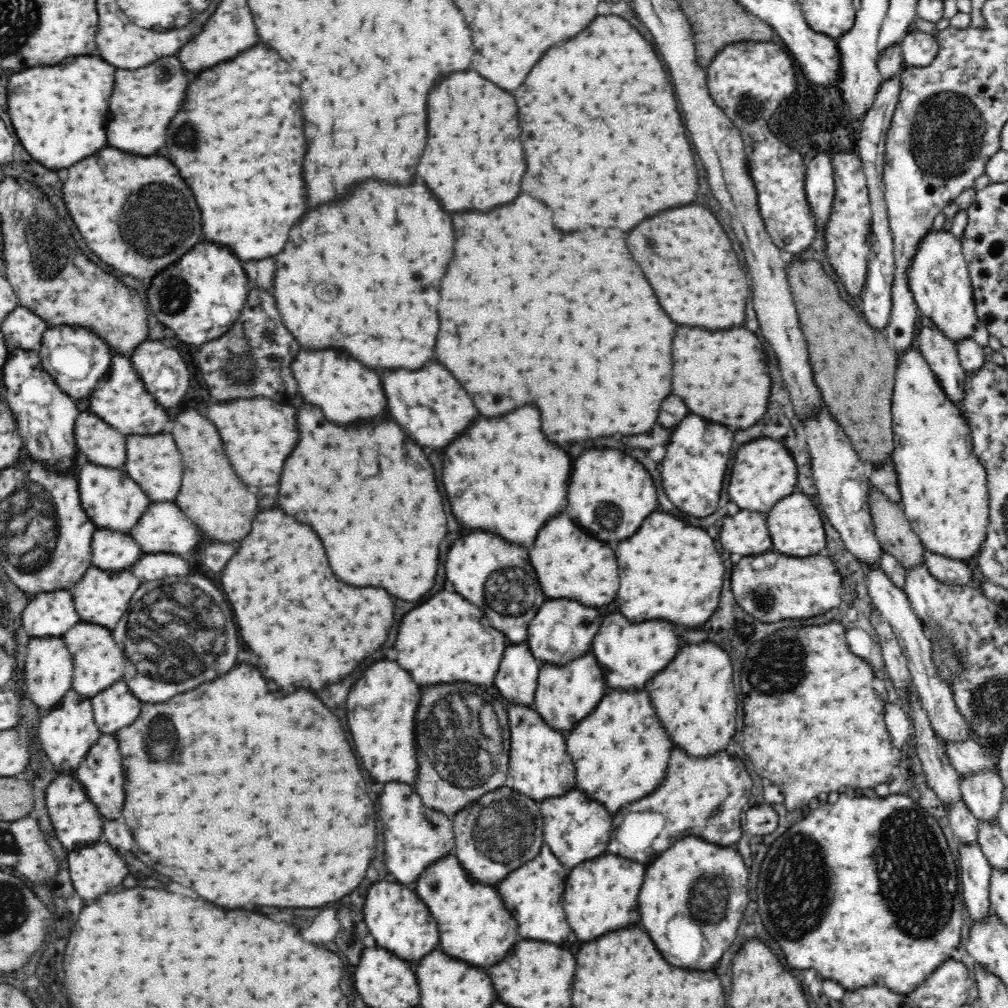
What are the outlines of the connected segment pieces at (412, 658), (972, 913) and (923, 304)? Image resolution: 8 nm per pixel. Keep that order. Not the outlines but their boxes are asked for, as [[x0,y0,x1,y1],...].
[[396,592,507,688],[960,845,993,923],[908,231,980,345]]

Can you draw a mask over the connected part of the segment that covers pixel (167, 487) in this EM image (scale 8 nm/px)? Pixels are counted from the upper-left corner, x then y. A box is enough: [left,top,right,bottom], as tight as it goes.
[126,434,182,502]

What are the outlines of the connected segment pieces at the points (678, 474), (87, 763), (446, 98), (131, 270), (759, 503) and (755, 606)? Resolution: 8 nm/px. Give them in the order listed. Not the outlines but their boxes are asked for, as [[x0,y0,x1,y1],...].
[[661,416,732,518],[73,734,124,820],[418,72,526,212],[62,148,204,279],[728,438,798,512],[732,552,842,622]]

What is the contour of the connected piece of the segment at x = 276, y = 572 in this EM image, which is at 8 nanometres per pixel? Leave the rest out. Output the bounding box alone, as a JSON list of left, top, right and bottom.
[220,510,394,692]

